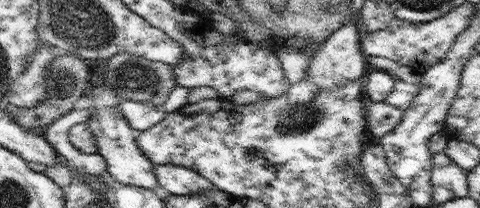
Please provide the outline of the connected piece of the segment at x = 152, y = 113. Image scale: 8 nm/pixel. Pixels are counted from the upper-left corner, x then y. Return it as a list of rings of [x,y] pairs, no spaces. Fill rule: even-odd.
[[[122,100],[119,108],[124,119],[128,120],[128,124],[137,132],[151,129],[164,119],[167,113],[163,106],[153,106],[132,100]]]

